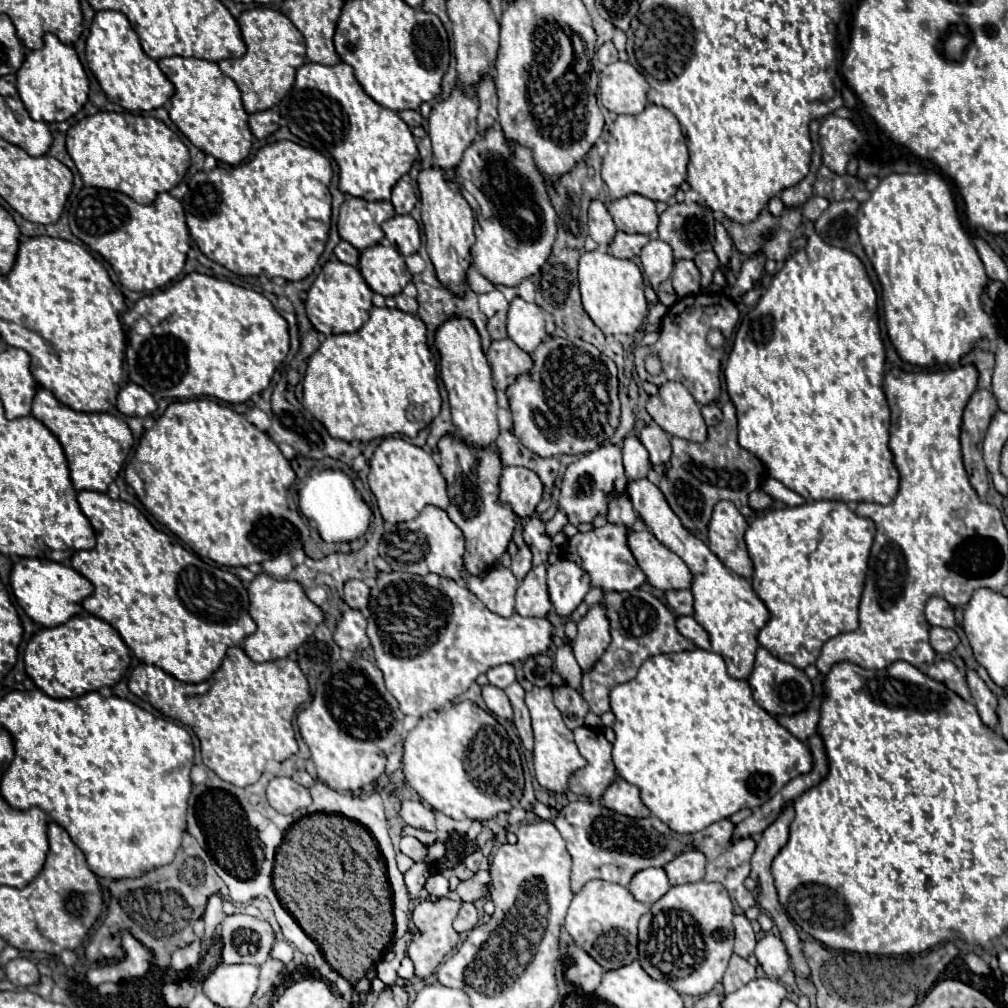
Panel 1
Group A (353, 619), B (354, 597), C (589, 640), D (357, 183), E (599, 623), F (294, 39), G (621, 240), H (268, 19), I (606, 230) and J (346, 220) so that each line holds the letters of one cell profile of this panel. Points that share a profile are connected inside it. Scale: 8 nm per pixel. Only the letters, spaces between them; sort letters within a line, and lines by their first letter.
A
B
C E
D
F H
G
I
J

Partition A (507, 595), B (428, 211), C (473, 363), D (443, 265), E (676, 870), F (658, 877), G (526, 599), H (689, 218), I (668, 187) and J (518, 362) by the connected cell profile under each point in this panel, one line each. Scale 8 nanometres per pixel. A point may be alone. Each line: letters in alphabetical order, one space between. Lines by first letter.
A
B D
C
E
F
G
H
I
J

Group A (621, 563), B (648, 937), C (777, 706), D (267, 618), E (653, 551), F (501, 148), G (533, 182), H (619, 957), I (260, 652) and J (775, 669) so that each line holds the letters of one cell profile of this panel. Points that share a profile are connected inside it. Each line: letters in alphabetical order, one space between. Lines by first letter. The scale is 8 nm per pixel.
A
B
C J
D I
E
F G
H

